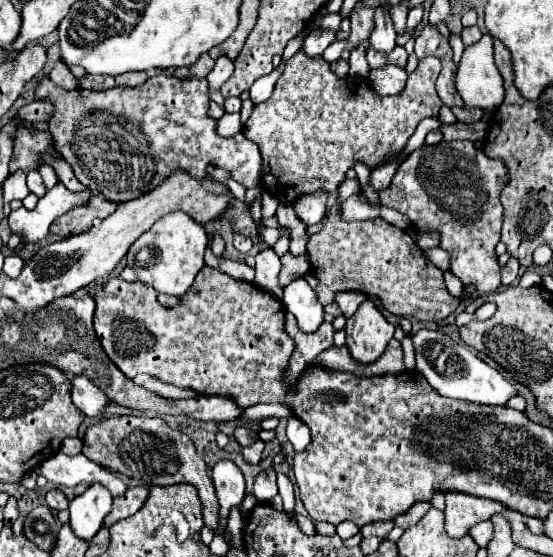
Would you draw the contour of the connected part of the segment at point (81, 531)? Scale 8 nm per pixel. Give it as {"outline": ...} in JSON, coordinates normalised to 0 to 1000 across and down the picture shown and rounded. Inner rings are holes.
{"outline":[[[177,867],[163,871],[145,892],[134,892],[123,907],[123,939],[130,957],[148,971],[163,971],[177,957],[188,928],[199,921],[203,896],[206,892],[199,889],[199,882]]]}

